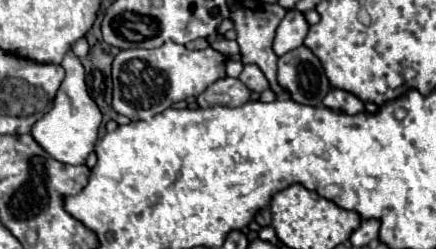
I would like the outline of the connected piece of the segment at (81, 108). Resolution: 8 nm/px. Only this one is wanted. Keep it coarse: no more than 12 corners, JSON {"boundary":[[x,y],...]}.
{"boundary":[[70,50],[54,108],[30,134],[58,162],[84,164],[102,122]]}

